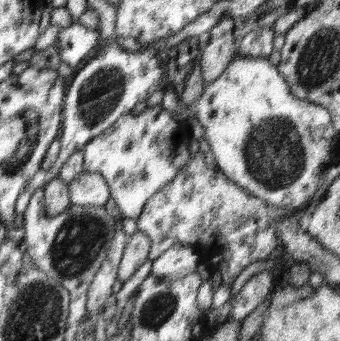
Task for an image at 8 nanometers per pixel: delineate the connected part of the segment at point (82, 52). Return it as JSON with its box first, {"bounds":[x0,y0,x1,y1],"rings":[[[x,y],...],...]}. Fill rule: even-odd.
{"bounds":[54,23,101,68],"rings":[[[76,23],[73,28],[59,31],[54,46],[59,49],[61,62],[75,68],[85,62],[87,56],[95,54],[99,39],[101,35],[98,30]]]}

